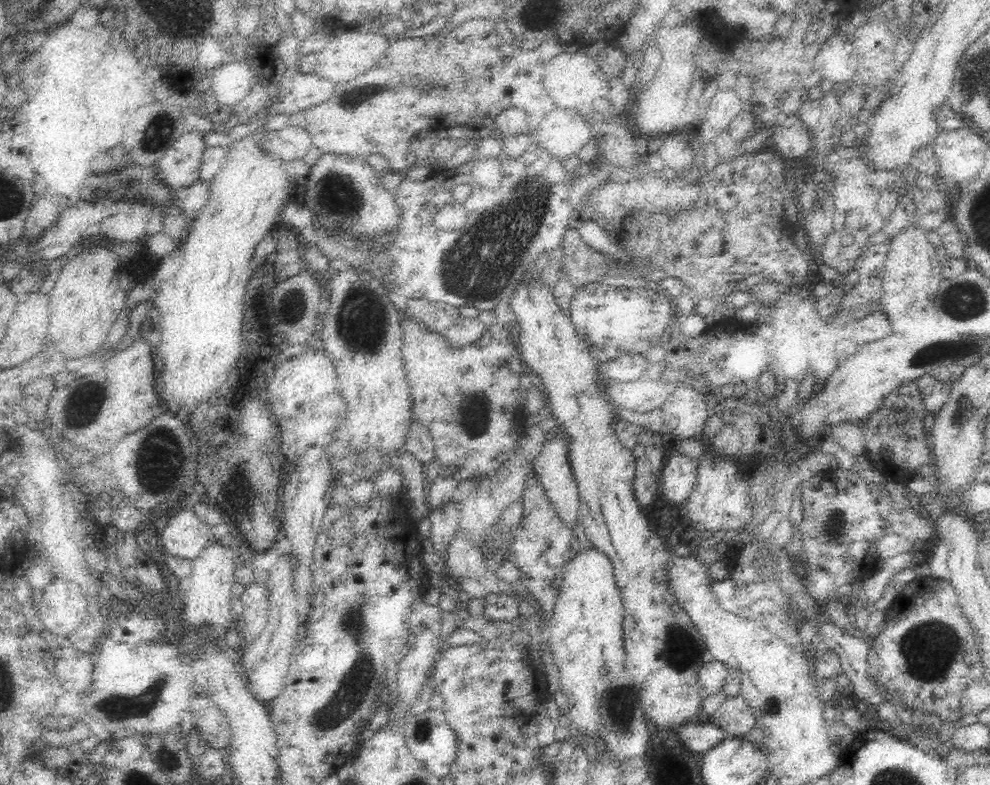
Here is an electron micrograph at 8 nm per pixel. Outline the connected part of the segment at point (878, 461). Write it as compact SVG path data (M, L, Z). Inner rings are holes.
M906 381L891 390L890 394L882 399L880 406L869 414L861 425L866 441L866 453L872 465L884 476L891 476L896 481L915 486L918 474L930 467L933 459L930 449L929 415L924 408L917 381Z

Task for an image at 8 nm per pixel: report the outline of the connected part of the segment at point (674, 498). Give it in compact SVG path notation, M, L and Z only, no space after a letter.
M668 456L660 478L660 496L683 507L698 480L698 463L687 456Z

